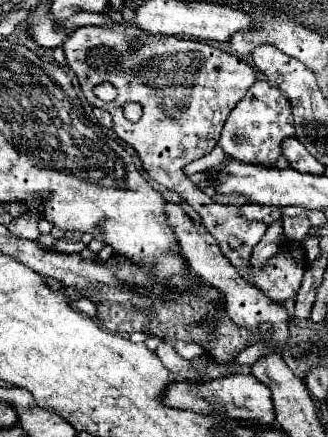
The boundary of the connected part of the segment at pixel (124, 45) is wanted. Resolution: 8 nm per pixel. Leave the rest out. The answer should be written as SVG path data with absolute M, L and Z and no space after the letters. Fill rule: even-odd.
M108 23L106 27L78 27L64 41L64 51L66 61L76 73L90 105L106 109L112 115L114 133L134 147L146 173L160 185L176 191L202 217L206 229L218 241L222 253L232 261L236 271L274 301L284 303L286 299L294 297L308 267L302 243L286 241L280 253L270 259L266 267L260 271L250 271L250 253L268 225L246 221L238 215L238 207L217 204L202 189L192 185L186 175L182 175L184 165L214 149L228 113L256 81L254 69L244 59L228 55L226 51L210 47L208 43L178 39L172 35L140 35L140 29L130 29L120 23ZM106 81L118 91L116 99L110 103L100 101L94 95L94 87ZM128 101L136 101L144 107L144 115L136 123L122 115L122 105ZM230 235L242 239L240 249L232 249L228 245Z

